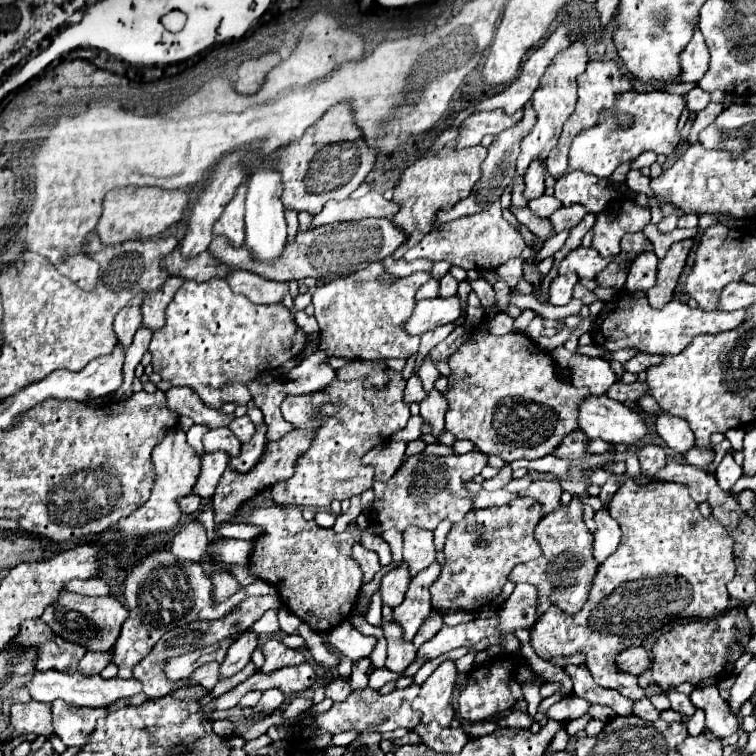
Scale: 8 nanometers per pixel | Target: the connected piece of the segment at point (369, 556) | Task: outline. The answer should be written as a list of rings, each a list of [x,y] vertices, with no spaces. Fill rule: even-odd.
[[[355,544],[353,546],[353,560],[357,560],[359,562],[359,566],[361,566],[361,570],[363,570],[363,582],[367,584],[367,582],[371,582],[373,580],[373,576],[379,572],[379,560],[377,560],[377,554],[375,552],[371,552],[371,550],[367,550],[367,548],[363,548],[361,544]]]

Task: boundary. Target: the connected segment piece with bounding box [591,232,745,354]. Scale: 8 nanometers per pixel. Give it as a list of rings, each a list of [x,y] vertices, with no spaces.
[[[635,232],[635,234],[625,234],[621,240],[621,254],[615,256],[609,266],[599,272],[599,276],[595,278],[595,282],[601,288],[613,288],[615,294],[611,296],[611,300],[605,302],[603,310],[597,314],[593,328],[591,328],[591,336],[593,342],[603,348],[605,352],[615,352],[615,350],[639,350],[639,352],[649,352],[649,348],[657,348],[655,352],[651,350],[651,354],[679,354],[687,344],[691,344],[691,340],[699,334],[719,334],[725,330],[733,330],[737,328],[743,318],[745,318],[745,310],[735,310],[735,312],[703,312],[701,308],[691,308],[689,304],[683,304],[679,300],[671,300],[667,302],[661,310],[655,310],[649,306],[645,292],[627,292],[625,288],[625,278],[627,278],[627,270],[621,266],[623,256],[631,256],[631,260],[635,260],[641,252],[651,252],[653,244],[645,238],[643,232]]]

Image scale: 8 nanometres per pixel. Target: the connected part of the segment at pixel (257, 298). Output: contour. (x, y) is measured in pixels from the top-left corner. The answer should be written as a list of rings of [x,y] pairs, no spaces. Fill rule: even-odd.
[[[235,270],[231,272],[231,276],[225,276],[225,280],[233,292],[245,294],[255,304],[277,304],[281,302],[281,296],[289,294],[289,288],[285,282],[265,280],[245,270]]]

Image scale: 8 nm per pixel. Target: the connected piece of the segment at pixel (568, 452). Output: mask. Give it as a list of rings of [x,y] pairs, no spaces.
[[[581,430],[571,432],[571,436],[567,436],[567,440],[563,440],[563,444],[559,444],[559,448],[555,448],[555,456],[557,458],[569,458],[569,460],[577,460],[585,456],[585,444],[587,444],[587,436],[583,436]]]

